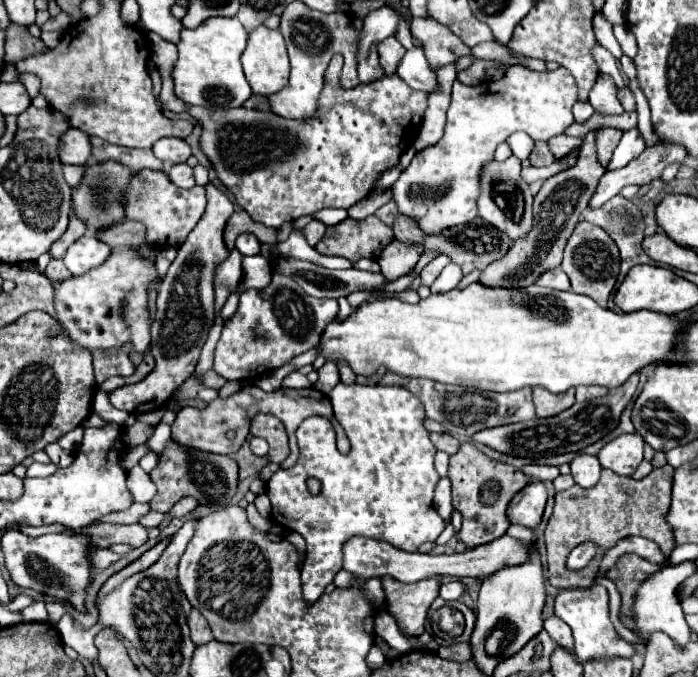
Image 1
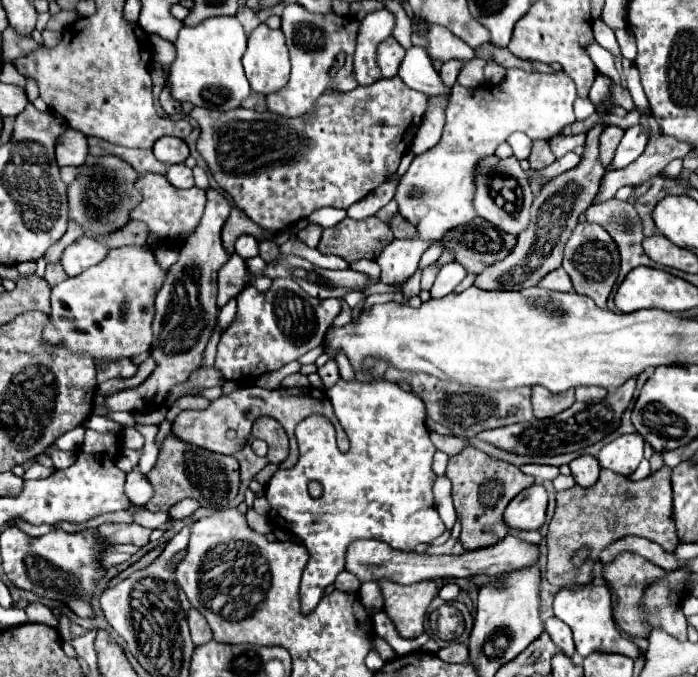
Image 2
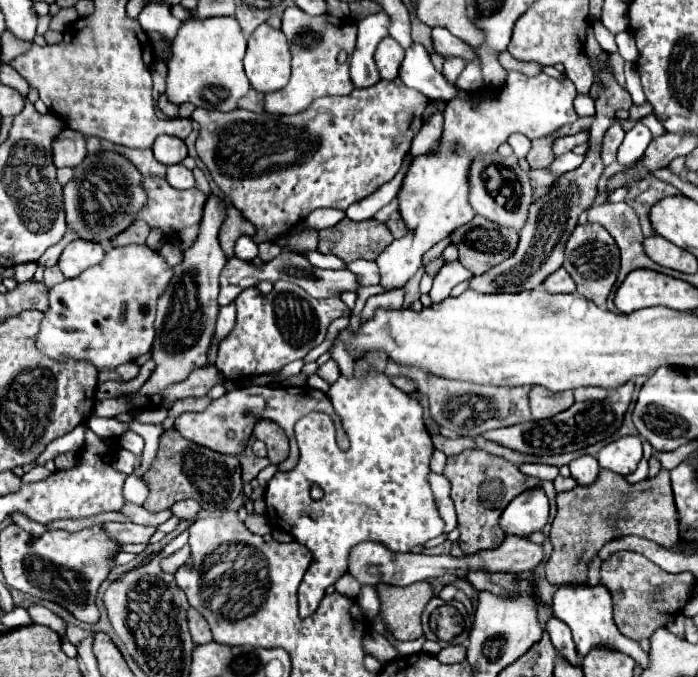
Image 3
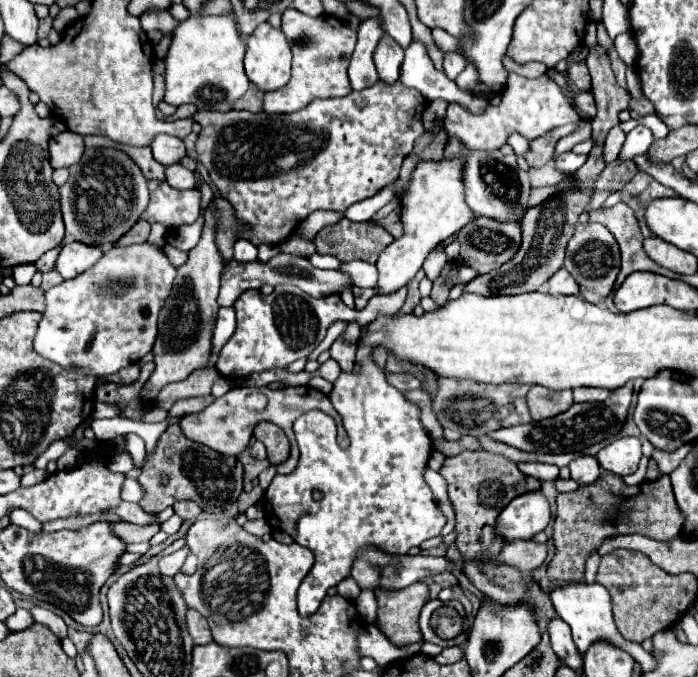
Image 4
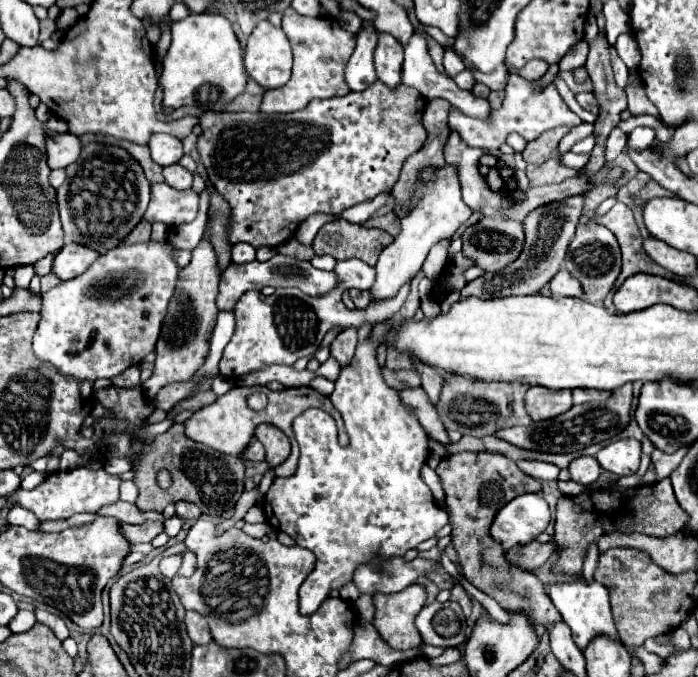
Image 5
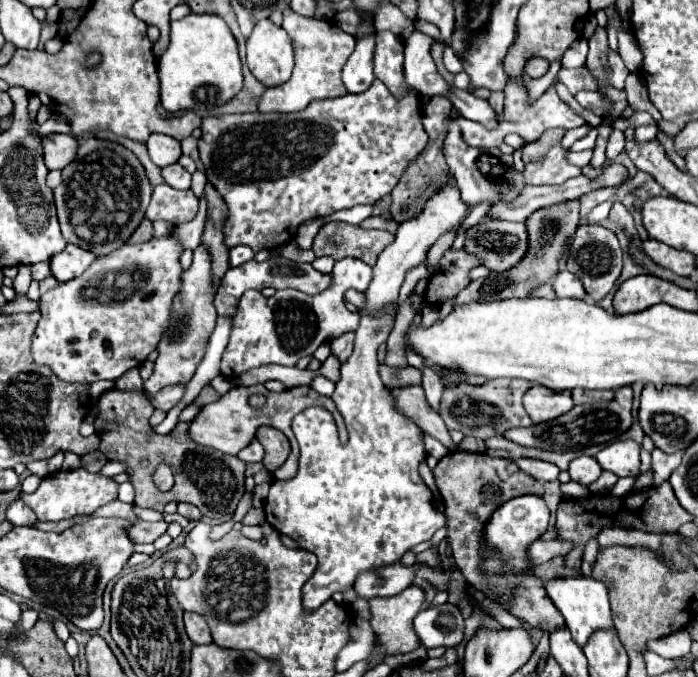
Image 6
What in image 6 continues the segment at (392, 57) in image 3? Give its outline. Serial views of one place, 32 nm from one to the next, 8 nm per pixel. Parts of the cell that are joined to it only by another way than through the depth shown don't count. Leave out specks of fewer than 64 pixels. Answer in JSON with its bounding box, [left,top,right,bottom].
[374,32,404,96]

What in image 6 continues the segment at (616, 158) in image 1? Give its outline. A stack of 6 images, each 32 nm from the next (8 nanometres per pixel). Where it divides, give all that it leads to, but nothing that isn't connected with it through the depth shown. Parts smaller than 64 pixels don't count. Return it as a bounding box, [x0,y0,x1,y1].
[634,126,658,144]

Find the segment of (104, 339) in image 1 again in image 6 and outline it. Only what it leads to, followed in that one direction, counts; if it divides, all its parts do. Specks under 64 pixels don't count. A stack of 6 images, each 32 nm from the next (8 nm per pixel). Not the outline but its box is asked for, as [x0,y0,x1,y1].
[32,236,182,384]

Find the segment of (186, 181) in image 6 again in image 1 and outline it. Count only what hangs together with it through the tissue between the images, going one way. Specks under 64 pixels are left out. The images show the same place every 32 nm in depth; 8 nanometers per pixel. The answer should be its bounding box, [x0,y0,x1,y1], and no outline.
[168,164,196,188]

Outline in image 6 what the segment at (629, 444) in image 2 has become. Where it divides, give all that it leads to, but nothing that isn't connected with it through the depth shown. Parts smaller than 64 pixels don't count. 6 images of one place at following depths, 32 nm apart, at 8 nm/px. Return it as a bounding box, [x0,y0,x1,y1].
[596,440,640,476]

